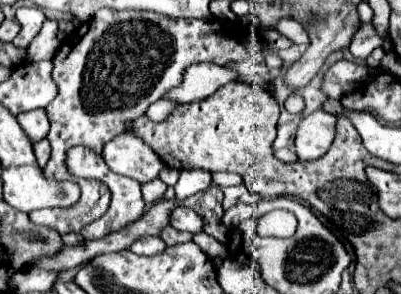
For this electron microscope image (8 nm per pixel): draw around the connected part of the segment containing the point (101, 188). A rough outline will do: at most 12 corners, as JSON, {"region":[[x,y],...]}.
{"region":[[78,180],[80,200],[68,208],[30,212],[34,224],[80,232],[110,204],[110,190]]}

